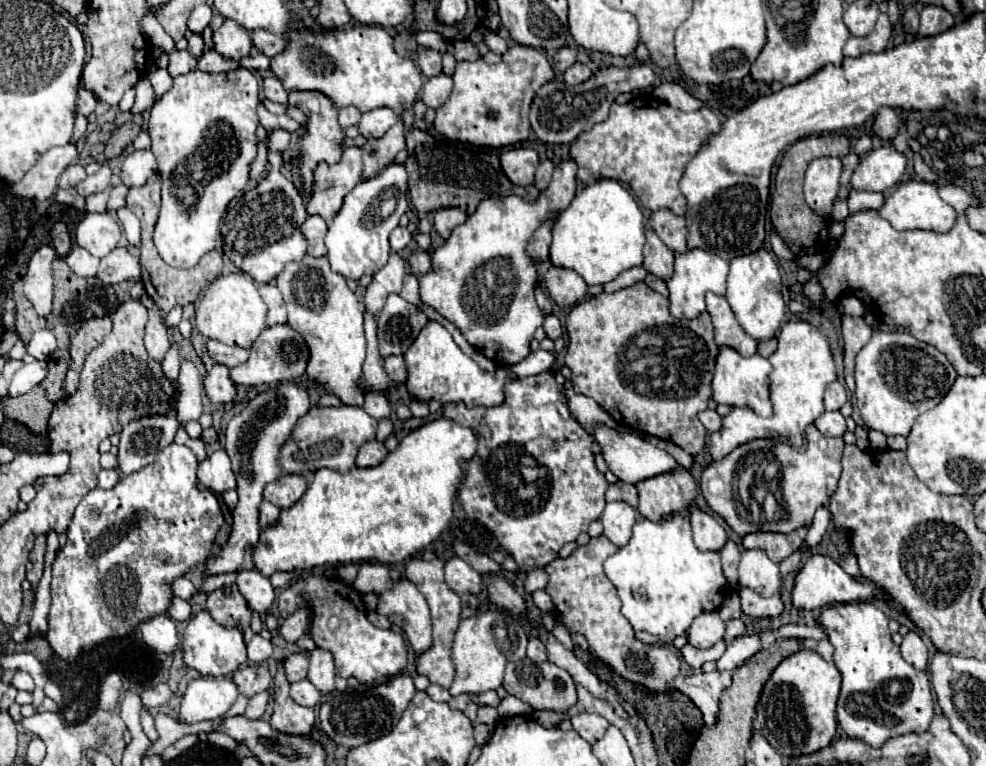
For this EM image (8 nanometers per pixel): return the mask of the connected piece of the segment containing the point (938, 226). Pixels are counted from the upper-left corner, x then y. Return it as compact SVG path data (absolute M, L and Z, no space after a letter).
M910 180L908 184L900 184L892 194L888 194L878 214L886 218L896 230L920 228L920 230L948 232L956 222L956 210L938 196L936 186L930 182L916 182L916 180Z

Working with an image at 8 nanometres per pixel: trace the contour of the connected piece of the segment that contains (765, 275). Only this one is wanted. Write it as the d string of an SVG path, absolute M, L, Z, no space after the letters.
M758 250L752 252L750 256L740 256L730 260L726 298L740 326L750 338L754 338L756 342L766 342L778 334L780 324L784 320L786 302L782 298L782 278L780 278L778 264L766 250Z

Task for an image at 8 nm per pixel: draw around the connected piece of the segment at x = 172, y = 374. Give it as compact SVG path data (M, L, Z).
M172 344L172 348L168 350L168 354L162 362L162 370L164 370L164 376L172 378L172 380L176 380L178 374L180 374L180 356L178 356L178 350L176 350L174 344Z

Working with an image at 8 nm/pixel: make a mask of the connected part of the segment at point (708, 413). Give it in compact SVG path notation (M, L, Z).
M704 410L698 414L700 422L706 426L706 430L712 434L716 432L720 426L722 426L722 416L716 412L716 410Z

